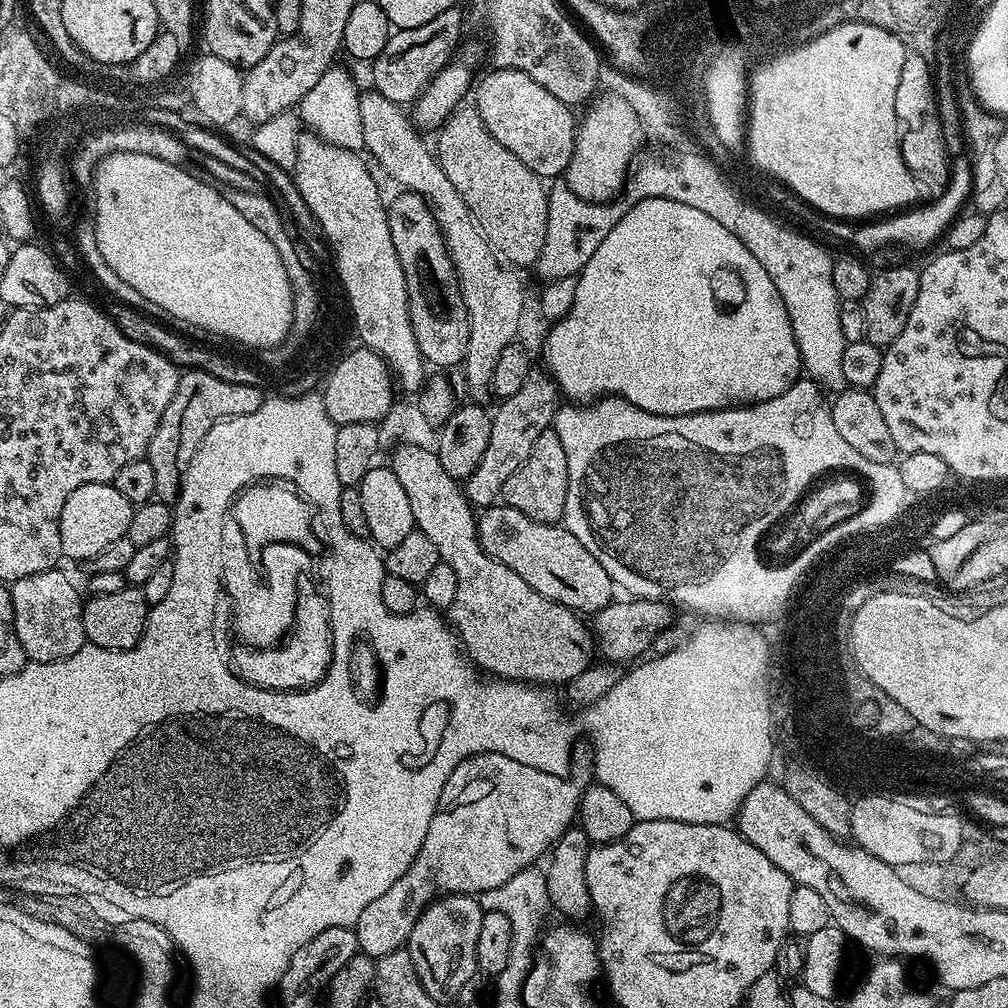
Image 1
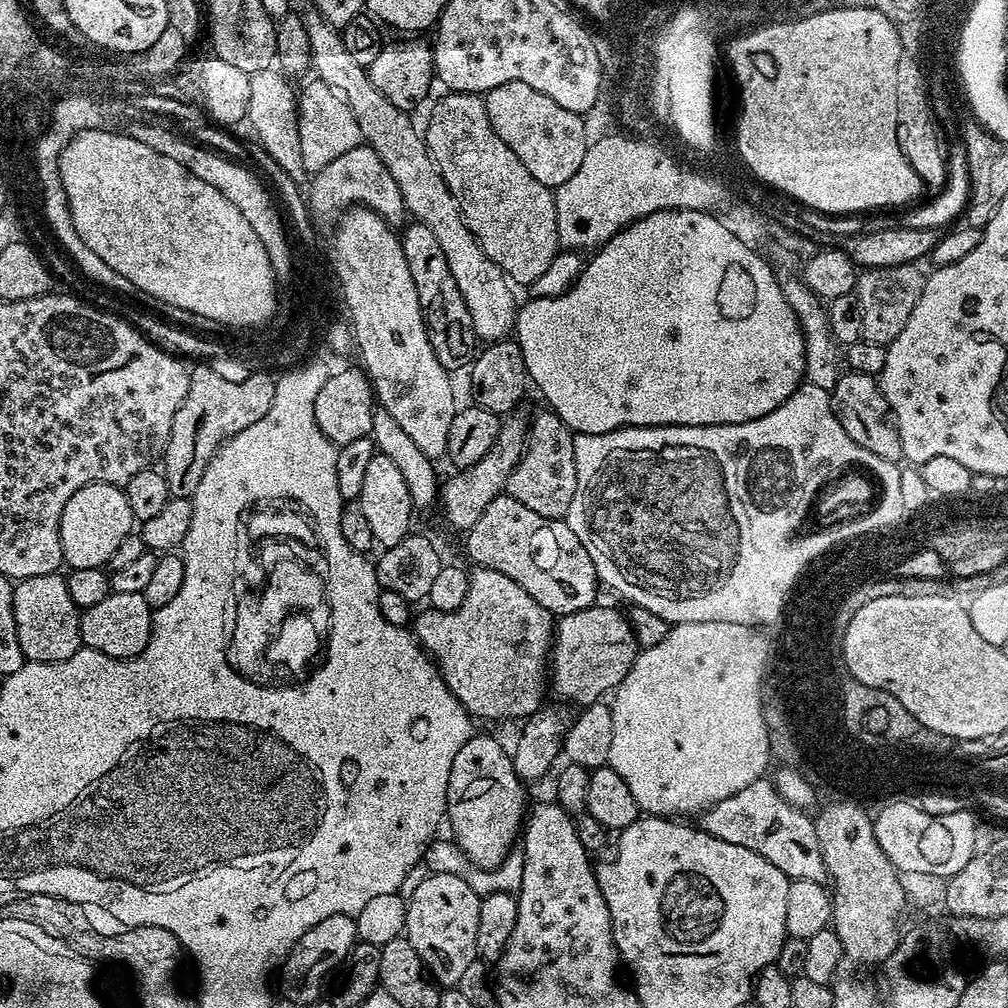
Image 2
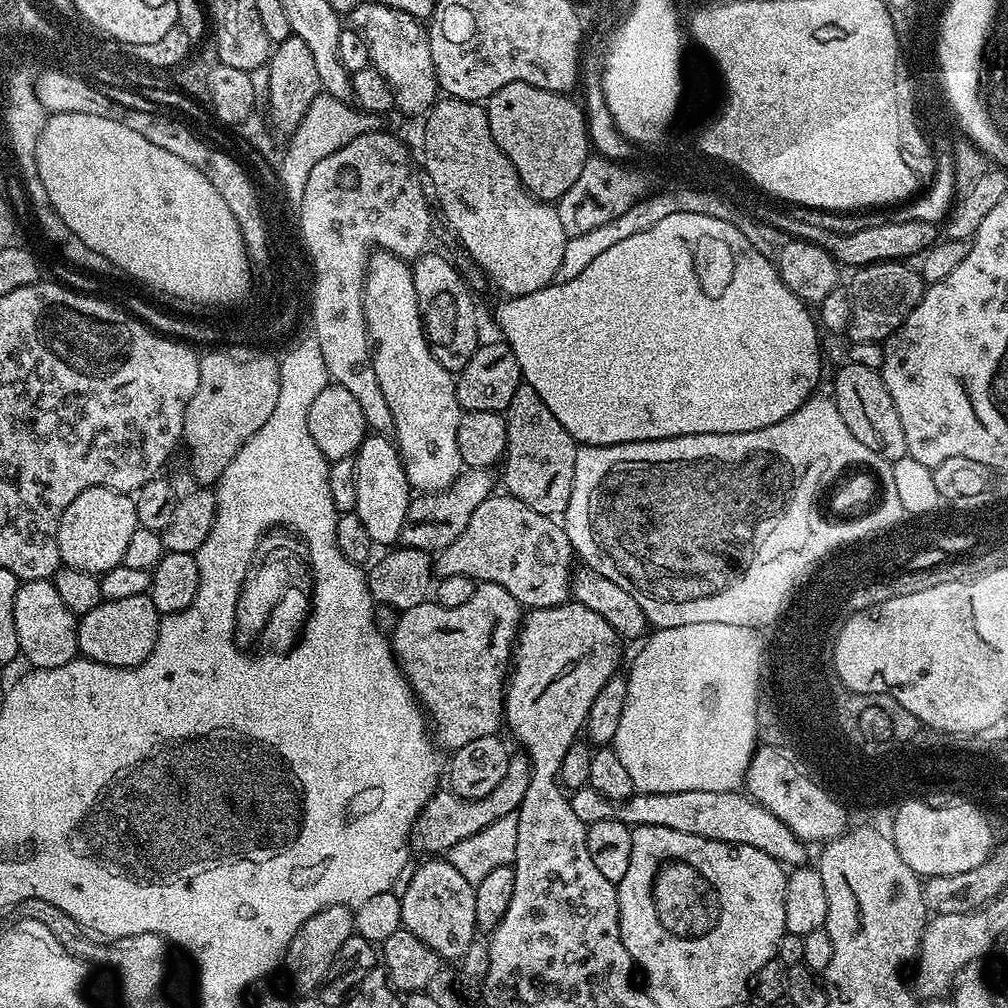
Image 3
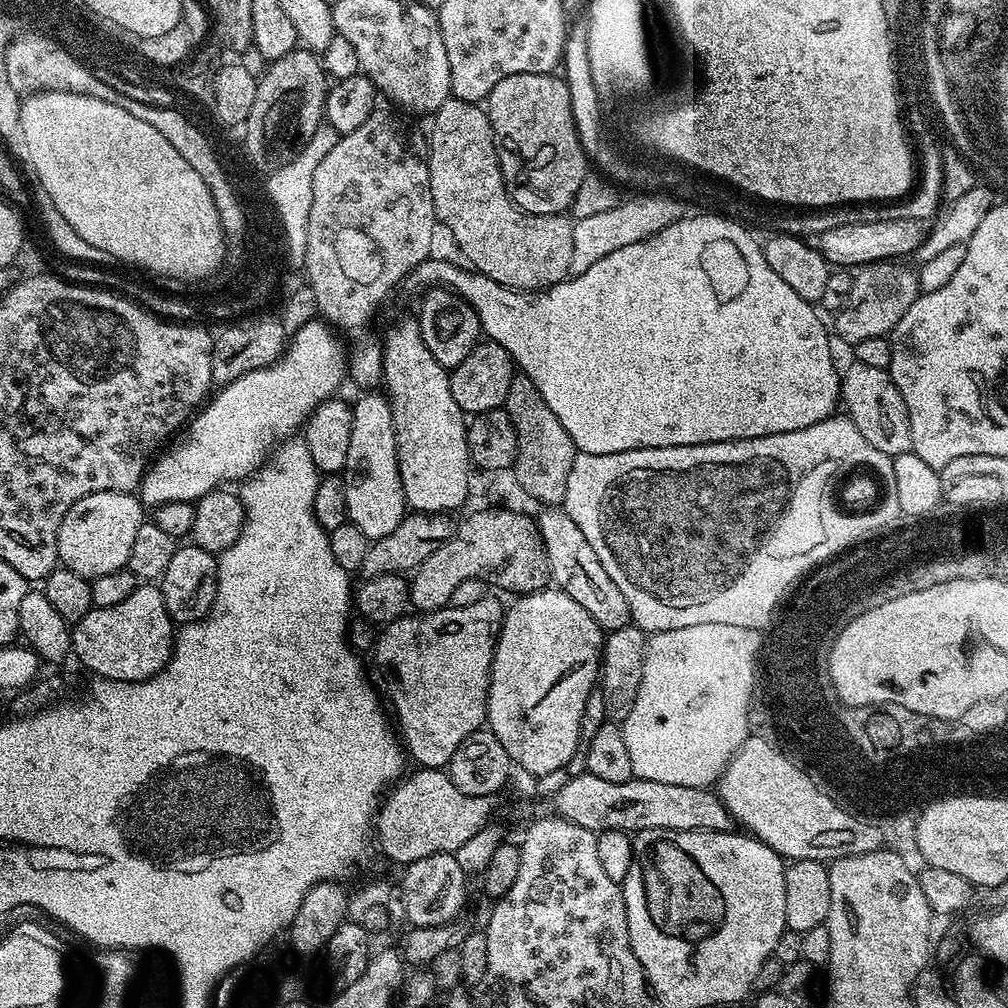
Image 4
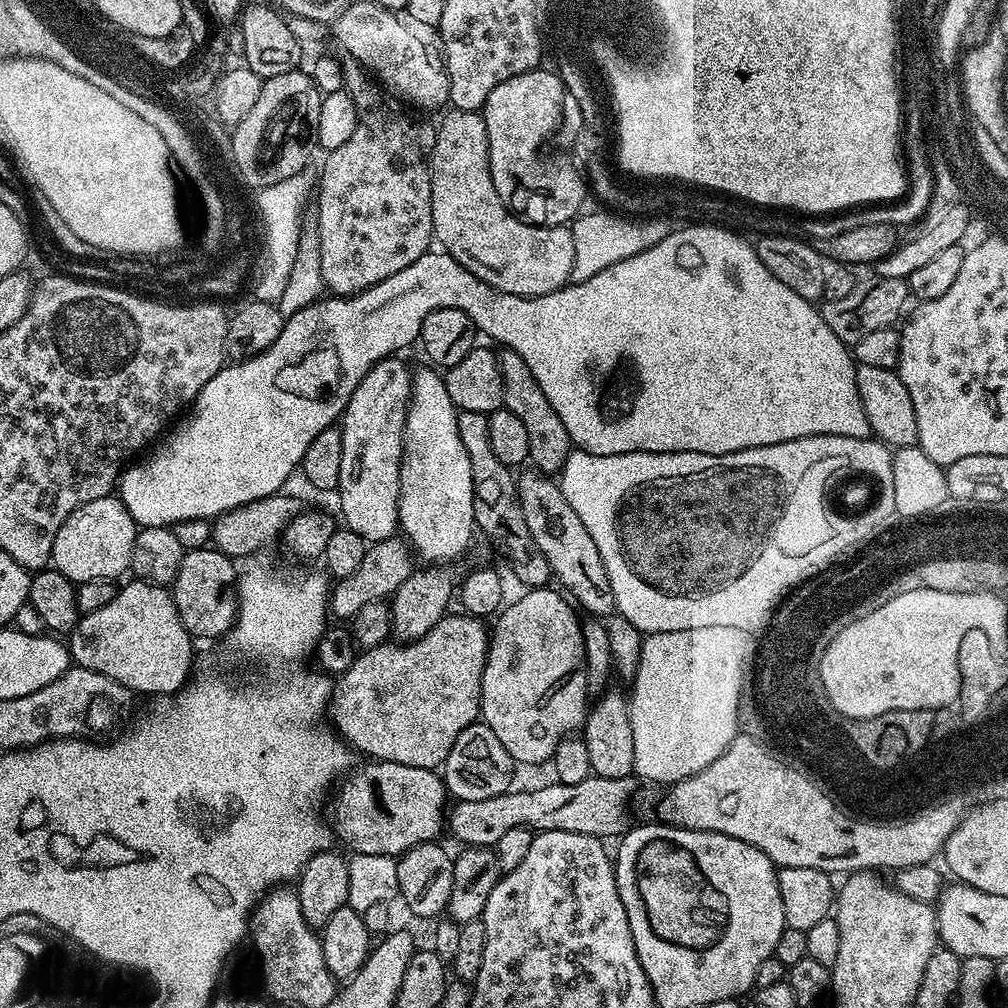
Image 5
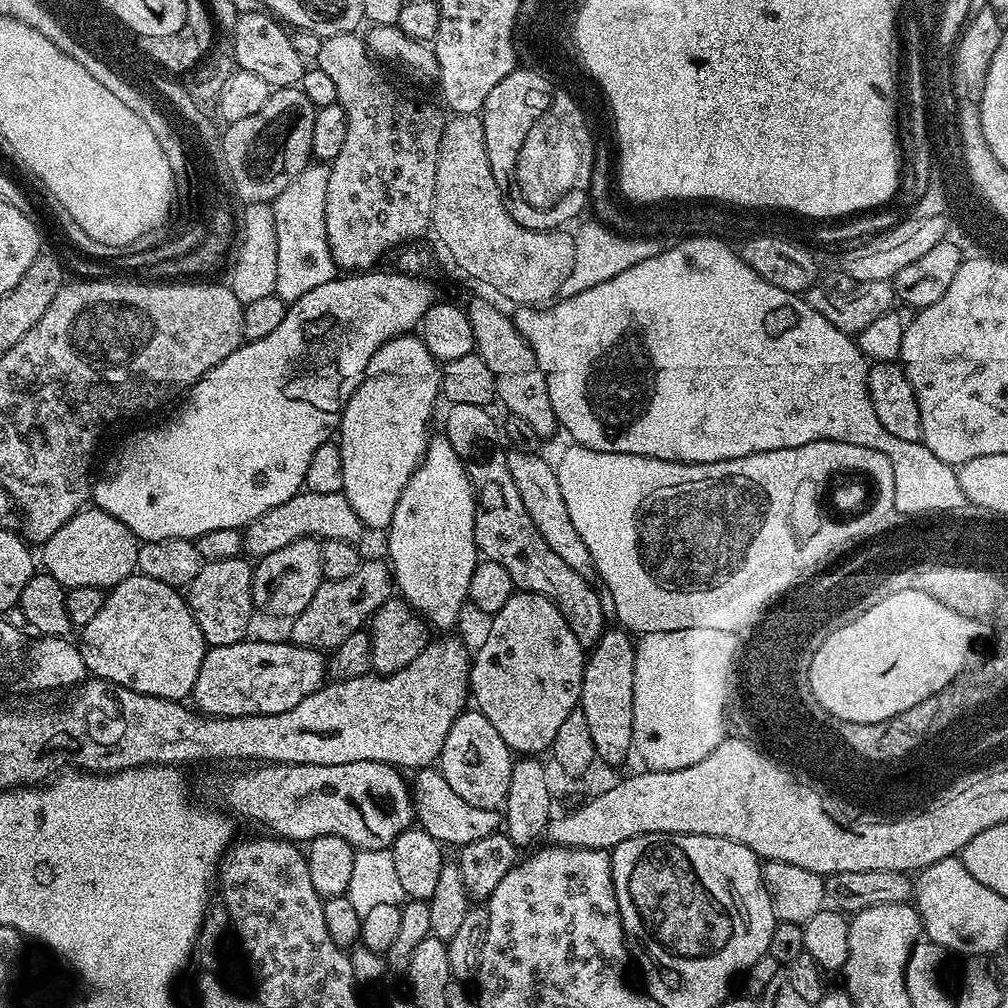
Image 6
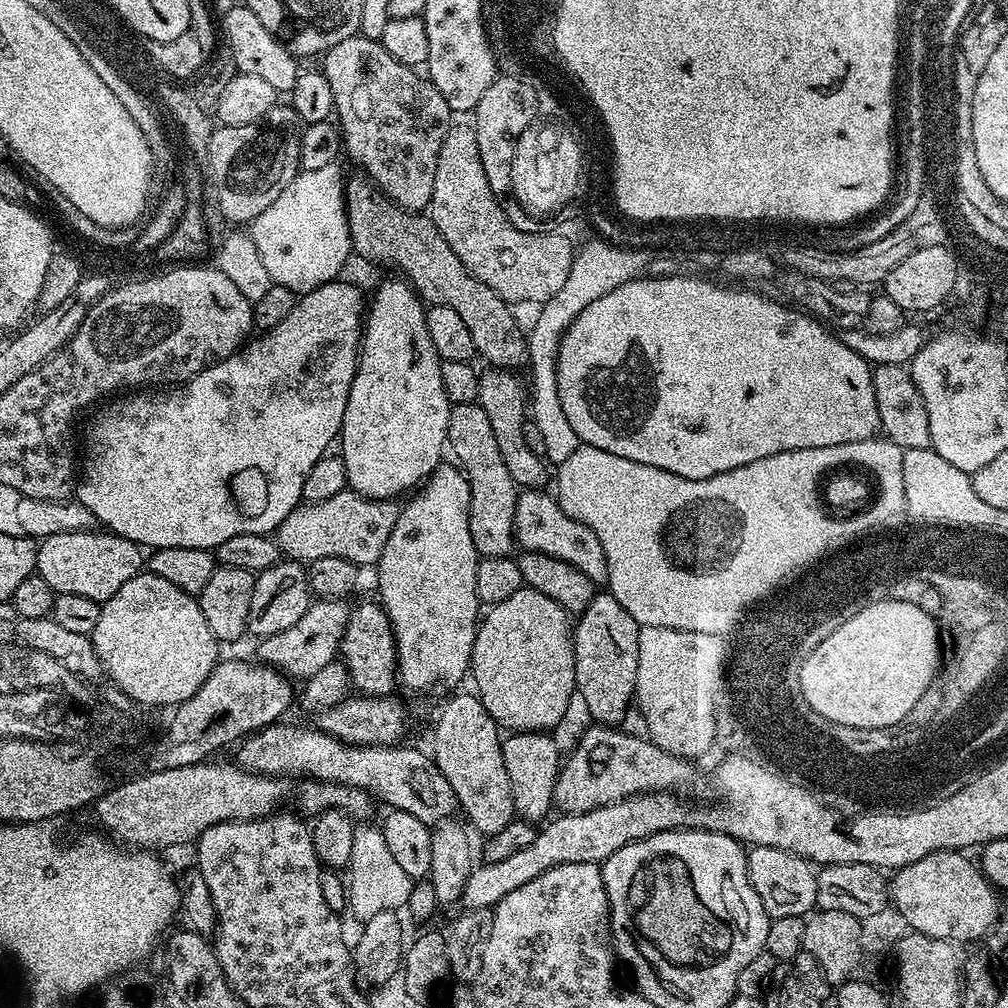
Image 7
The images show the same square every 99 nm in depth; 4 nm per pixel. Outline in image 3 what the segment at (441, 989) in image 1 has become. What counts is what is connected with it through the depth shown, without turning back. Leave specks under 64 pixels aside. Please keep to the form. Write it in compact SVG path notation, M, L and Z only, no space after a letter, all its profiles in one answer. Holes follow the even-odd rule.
M444 858L425 860L428 861L418 865L412 877L407 877L408 885L399 893L400 922L445 961L456 962L478 936L474 918L476 889Z

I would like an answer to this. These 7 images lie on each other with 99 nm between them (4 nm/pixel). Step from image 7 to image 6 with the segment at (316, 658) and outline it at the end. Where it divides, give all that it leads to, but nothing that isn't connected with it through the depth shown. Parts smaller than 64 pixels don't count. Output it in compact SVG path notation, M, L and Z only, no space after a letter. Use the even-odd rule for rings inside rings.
M365 559L355 574L349 574L346 578L321 580L318 590L314 590L314 598L310 598L310 606L306 606L306 610L291 621L291 643L331 650L346 642L350 634L361 631L371 621L378 606L394 596L392 569L383 559L380 560Z

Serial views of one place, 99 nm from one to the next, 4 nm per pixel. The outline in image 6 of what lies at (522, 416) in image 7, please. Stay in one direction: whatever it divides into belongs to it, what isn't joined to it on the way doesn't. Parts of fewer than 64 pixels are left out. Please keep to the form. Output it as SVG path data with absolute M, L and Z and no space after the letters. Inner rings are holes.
M508 452L508 465L510 474L514 478L514 486L518 486L518 495L522 498L522 506L526 506L526 514L530 514L530 522L542 534L546 546L570 566L570 570L576 570L578 574L591 577L594 569L590 550L586 550L586 542L582 542L578 530L574 530L574 522L570 522L570 513L566 510L566 502L562 498L562 486L558 486L556 469L550 463L543 460L543 455L535 452Z

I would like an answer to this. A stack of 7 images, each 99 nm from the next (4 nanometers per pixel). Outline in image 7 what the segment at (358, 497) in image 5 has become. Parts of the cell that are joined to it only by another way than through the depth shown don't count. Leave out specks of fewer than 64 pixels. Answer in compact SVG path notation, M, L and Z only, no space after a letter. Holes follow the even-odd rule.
M403 278L384 280L370 296L366 308L364 334L360 342L360 360L354 382L346 398L346 414L338 437L339 455L346 466L348 488L371 500L400 498L407 488L415 489L442 463L440 455L448 443L449 402L442 390L442 361L426 330L426 305Z

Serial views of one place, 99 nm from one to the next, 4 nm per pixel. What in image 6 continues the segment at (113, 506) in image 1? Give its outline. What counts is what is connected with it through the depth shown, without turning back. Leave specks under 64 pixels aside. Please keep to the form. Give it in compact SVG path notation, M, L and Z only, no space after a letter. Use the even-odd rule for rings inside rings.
M85 506L73 514L42 546L43 571L49 572L65 590L94 586L110 590L136 572L141 541L118 518L95 506Z

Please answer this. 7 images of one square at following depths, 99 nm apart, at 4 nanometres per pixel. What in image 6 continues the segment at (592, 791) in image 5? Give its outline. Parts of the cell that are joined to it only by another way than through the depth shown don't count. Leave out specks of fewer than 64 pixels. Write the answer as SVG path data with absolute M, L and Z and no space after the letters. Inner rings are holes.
M435 767L419 769L413 776L416 777L411 777L410 787L414 797L415 823L440 845L463 846L477 838L486 838L486 834L494 834L501 827L502 816L497 809L470 806L470 802L465 802Z

